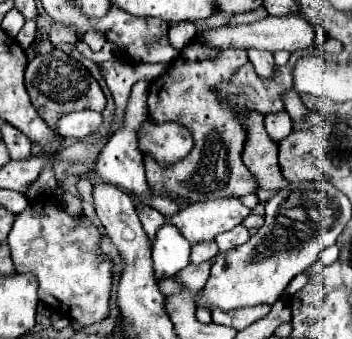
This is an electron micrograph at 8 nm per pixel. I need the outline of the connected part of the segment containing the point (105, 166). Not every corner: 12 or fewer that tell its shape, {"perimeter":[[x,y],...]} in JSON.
{"perimeter":[[148,82],[132,88],[124,126],[100,152],[92,180],[116,184],[164,216],[180,206],[150,192],[138,130]]}

